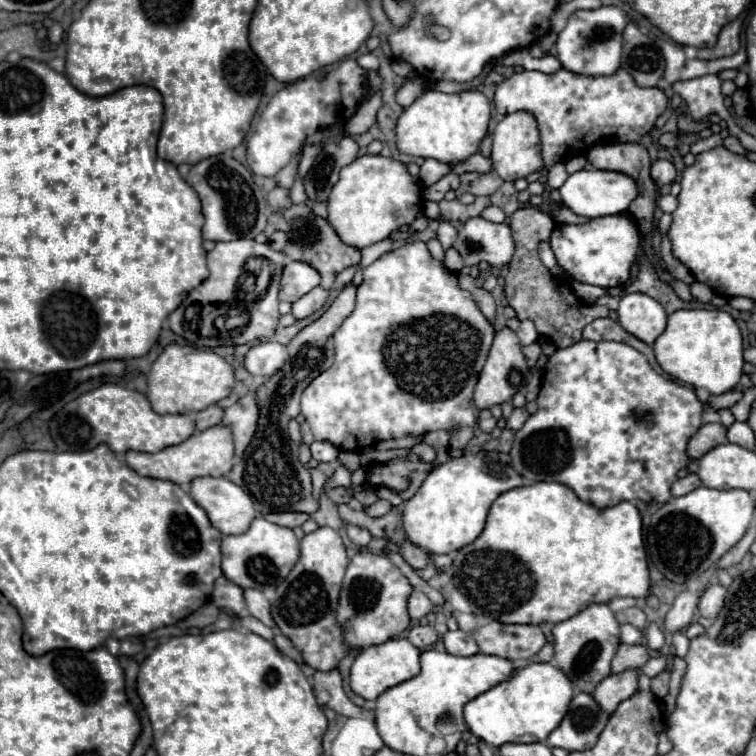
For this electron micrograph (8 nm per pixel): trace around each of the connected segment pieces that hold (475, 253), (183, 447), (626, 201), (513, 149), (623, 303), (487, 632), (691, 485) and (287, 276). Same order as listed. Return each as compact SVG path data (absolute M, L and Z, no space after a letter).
M473 217L459 227L459 237L453 247L463 255L467 267L479 261L491 267L505 267L513 257L513 237L505 223L491 223L483 217Z
M217 425L213 429L201 431L191 435L187 441L165 447L159 453L139 453L139 451L127 451L125 453L125 463L137 471L141 477L155 477L155 479L165 479L173 481L177 485L187 485L195 477L211 475L211 477L221 477L227 475L233 467L233 437L229 437L229 429L225 425Z
M577 171L567 177L567 181L559 187L561 195L561 207L571 209L575 215L581 217L605 217L605 215L617 215L625 213L631 205L631 201L637 197L637 185L633 185L631 177L625 177L623 173L613 171Z
M515 111L505 115L495 131L493 131L493 169L503 181L515 181L521 177L527 177L531 173L537 173L543 169L543 157L541 157L541 135L537 129L537 121L527 111Z
M627 293L619 301L619 323L625 331L645 343L653 343L667 325L667 313L645 293Z
M491 621L473 633L479 651L503 659L531 659L547 643L539 625L505 625Z
M689 473L689 475L681 477L681 479L677 479L677 481L673 483L671 491L673 491L675 497L679 497L679 495L685 495L685 493L697 489L697 487L701 487L701 479L699 479L695 473Z
M289 261L283 267L279 299L293 303L299 297L303 297L305 293L309 293L311 289L315 289L319 285L319 281L321 281L321 277L311 265L305 265L301 261Z

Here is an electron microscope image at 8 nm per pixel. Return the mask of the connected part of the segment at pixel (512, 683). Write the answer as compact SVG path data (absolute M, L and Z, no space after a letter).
M529 663L493 689L471 699L465 705L465 723L473 735L495 747L503 743L545 741L565 717L571 699L573 683L559 667L551 663Z

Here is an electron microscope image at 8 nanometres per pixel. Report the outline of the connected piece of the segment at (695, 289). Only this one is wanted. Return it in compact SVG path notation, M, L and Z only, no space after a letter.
M697 281L691 285L691 295L699 303L709 303L713 299L713 291L705 283L697 283Z

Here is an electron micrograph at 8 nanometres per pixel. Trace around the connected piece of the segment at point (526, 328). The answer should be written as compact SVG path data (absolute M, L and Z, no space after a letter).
M521 321L521 327L519 327L519 331L517 331L517 337L519 337L521 345L531 345L531 343L535 343L537 337L539 337L539 333L537 333L533 321Z

